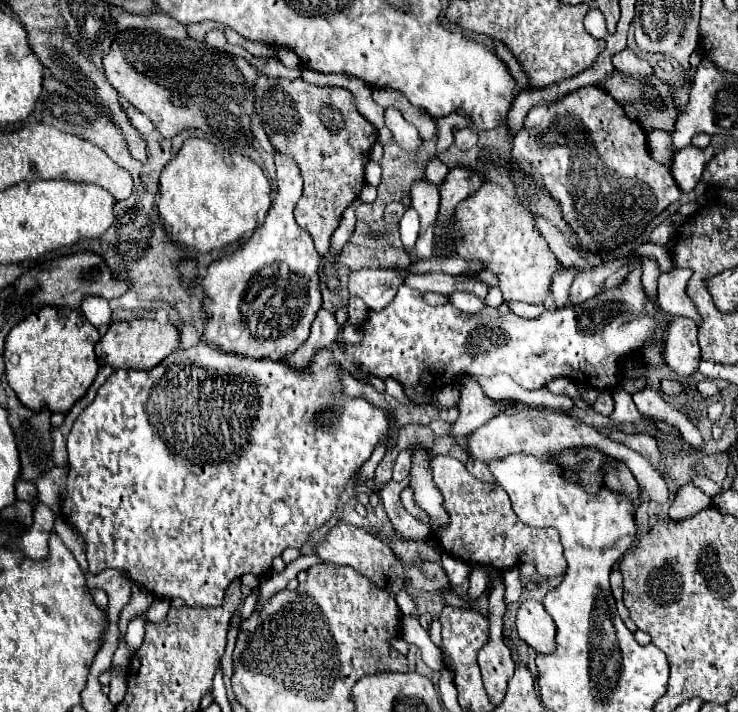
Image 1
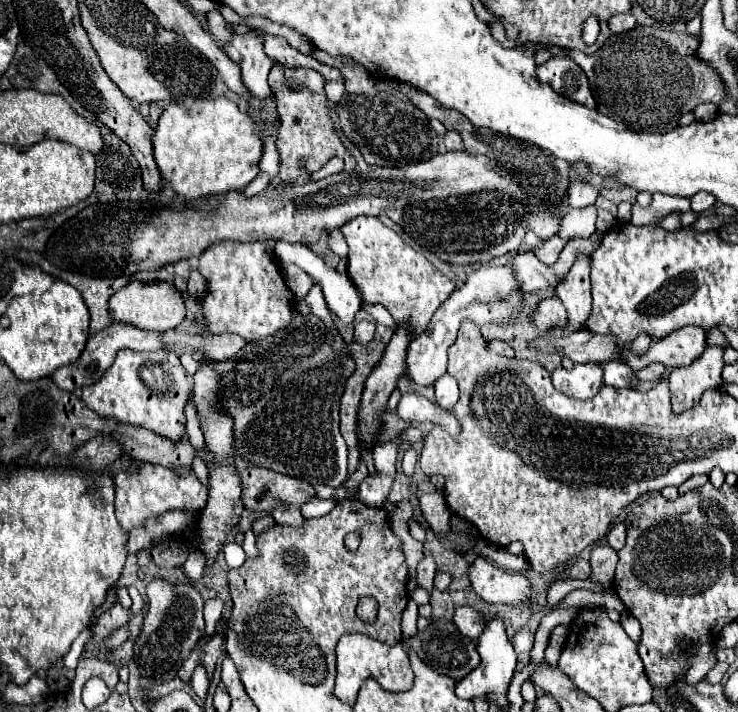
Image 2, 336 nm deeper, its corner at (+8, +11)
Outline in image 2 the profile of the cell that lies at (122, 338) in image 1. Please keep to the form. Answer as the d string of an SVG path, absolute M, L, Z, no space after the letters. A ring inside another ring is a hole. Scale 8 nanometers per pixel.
M131 281L131 285L125 285L123 289L119 289L119 293L115 293L115 297L111 297L109 313L117 323L129 323L143 331L165 333L169 329L175 329L185 319L185 305L181 293L171 283Z

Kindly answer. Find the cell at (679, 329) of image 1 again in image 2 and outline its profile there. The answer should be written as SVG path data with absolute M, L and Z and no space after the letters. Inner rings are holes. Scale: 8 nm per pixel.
M687 325L667 335L663 341L651 343L647 357L635 357L631 369L637 371L651 363L661 363L669 369L691 365L705 351L705 331L697 325Z

